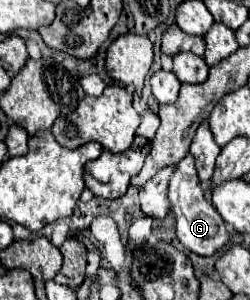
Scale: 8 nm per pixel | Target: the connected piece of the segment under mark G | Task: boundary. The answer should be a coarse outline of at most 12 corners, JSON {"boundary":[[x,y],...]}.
{"boundary":[[191,154],[175,168],[169,200],[177,238],[211,256],[229,244]]}

